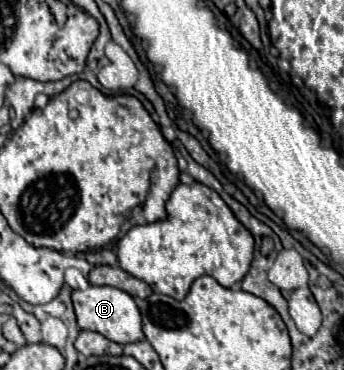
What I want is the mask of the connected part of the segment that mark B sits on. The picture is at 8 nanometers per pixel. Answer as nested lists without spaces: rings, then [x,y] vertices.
[[[89,286],[87,290],[73,290],[71,294],[75,314],[77,314],[77,324],[81,330],[93,330],[103,334],[105,338],[117,342],[117,344],[129,344],[143,340],[143,330],[141,330],[141,314],[135,304],[135,300],[113,286]]]

